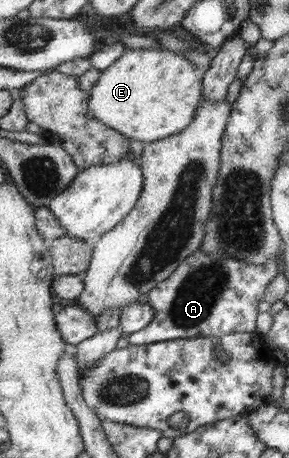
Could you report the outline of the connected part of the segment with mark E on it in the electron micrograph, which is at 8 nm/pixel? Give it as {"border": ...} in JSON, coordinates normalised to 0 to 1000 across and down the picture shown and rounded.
{"border":[[[574,105],[564,107],[439,107],[436,116],[356,155],[353,168],[325,194],[311,194],[304,231],[339,262],[374,277],[429,293],[450,303],[488,310],[536,310],[644,282],[678,255],[678,238],[706,225],[702,166],[644,120]]]}

